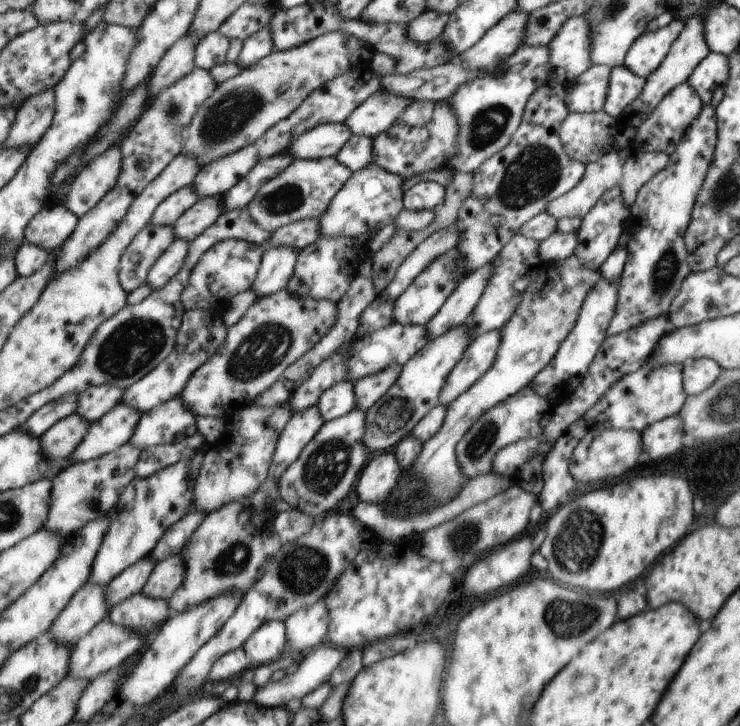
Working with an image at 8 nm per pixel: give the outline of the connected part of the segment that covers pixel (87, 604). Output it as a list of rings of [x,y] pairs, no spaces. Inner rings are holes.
[[[87,583],[71,599],[67,608],[55,620],[50,630],[61,644],[76,645],[102,620],[109,618],[109,604],[105,600],[107,585]]]

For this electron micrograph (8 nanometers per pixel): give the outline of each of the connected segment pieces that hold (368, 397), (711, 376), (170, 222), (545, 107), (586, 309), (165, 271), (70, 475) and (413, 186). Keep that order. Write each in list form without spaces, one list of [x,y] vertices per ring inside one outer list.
[[[393,364],[383,368],[383,370],[379,370],[379,372],[375,372],[375,374],[371,374],[371,376],[363,376],[363,378],[355,380],[353,382],[354,408],[366,411],[377,403],[397,382],[401,367],[399,364]]]
[[[710,358],[686,362],[682,368],[683,392],[686,396],[698,395],[709,388],[719,375],[717,362]]]
[[[193,184],[182,188],[164,200],[155,214],[152,216],[152,224],[157,226],[174,226],[174,224],[187,212],[191,210],[201,196],[197,194]]]
[[[550,78],[547,84],[543,83],[543,88],[531,96],[531,104],[527,104],[527,124],[511,140],[511,148],[491,156],[471,173],[471,194],[461,202],[454,220],[459,230],[454,248],[467,273],[492,262],[507,242],[519,235],[519,228],[527,220],[545,211],[551,200],[573,188],[585,174],[585,165],[567,156],[558,138],[557,129],[570,114],[563,100],[565,87]]]
[[[602,276],[595,282],[591,292],[587,292],[586,299],[583,300],[582,307],[579,308],[578,320],[571,328],[567,338],[563,340],[554,358],[534,376],[533,382],[529,383],[529,388],[546,400],[554,407],[565,402],[575,392],[579,382],[587,374],[587,367],[593,362],[594,356],[601,349],[601,344],[605,342],[606,331],[610,326],[610,320],[615,313],[615,304],[618,302],[619,279],[605,280]]]
[[[176,239],[169,250],[155,262],[146,280],[152,291],[163,288],[167,282],[183,270],[187,256],[189,256],[189,248],[191,248],[191,241]]]
[[[127,442],[115,452],[101,458],[75,463],[55,478],[51,494],[51,516],[46,528],[59,534],[72,535],[101,516],[109,516],[113,506],[127,491],[136,476],[136,466],[143,450],[133,442]]]
[[[416,179],[406,185],[402,196],[402,208],[409,212],[432,210],[442,206],[446,198],[445,188],[435,181]]]

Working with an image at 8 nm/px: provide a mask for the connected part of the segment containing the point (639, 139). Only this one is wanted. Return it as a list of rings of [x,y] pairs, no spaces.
[[[687,81],[682,82],[678,87],[667,92],[661,102],[653,109],[653,112],[649,114],[647,120],[644,120],[637,127],[637,134],[634,138],[635,146],[644,152],[662,152],[670,155],[677,144],[681,142],[681,138],[685,136],[691,122],[699,116],[701,107],[701,100],[699,100],[699,96],[695,94],[693,88],[687,84]]]

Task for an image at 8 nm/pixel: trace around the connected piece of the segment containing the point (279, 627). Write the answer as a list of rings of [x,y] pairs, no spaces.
[[[283,621],[263,623],[242,645],[252,667],[277,661],[285,650],[286,629]]]

